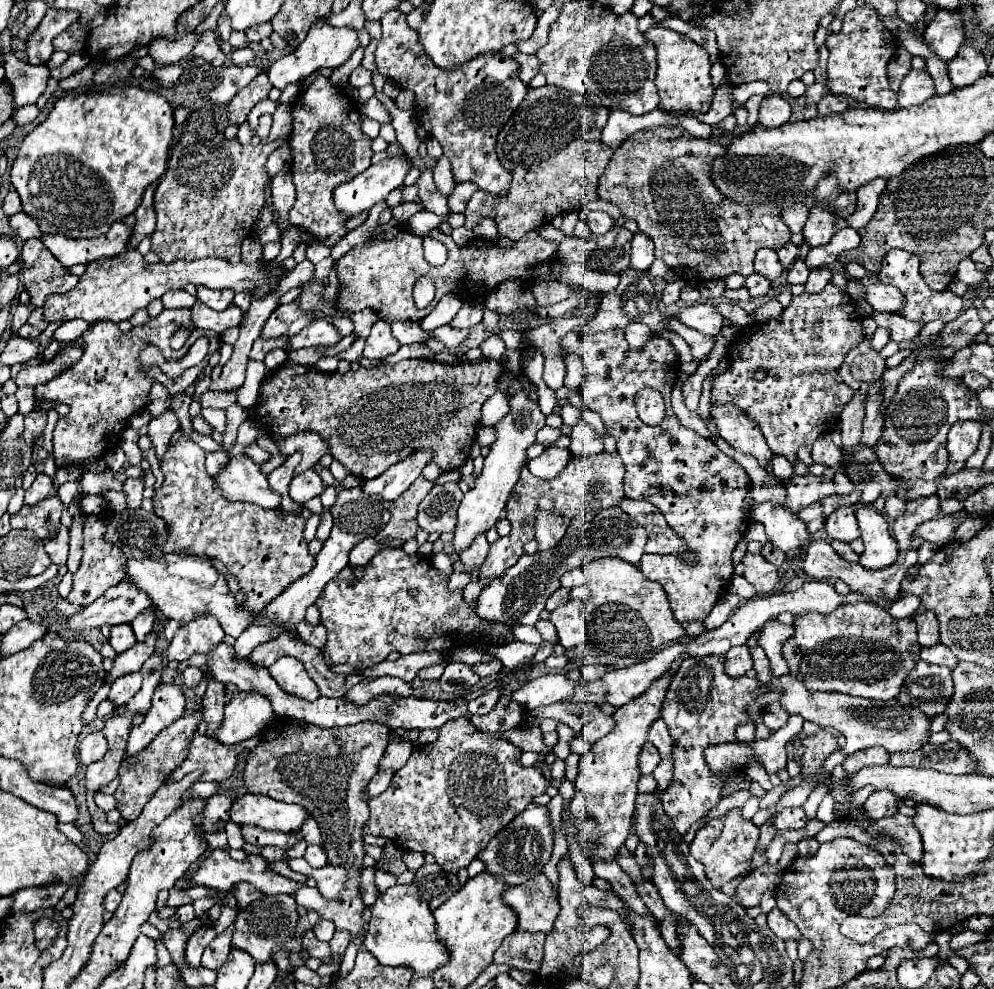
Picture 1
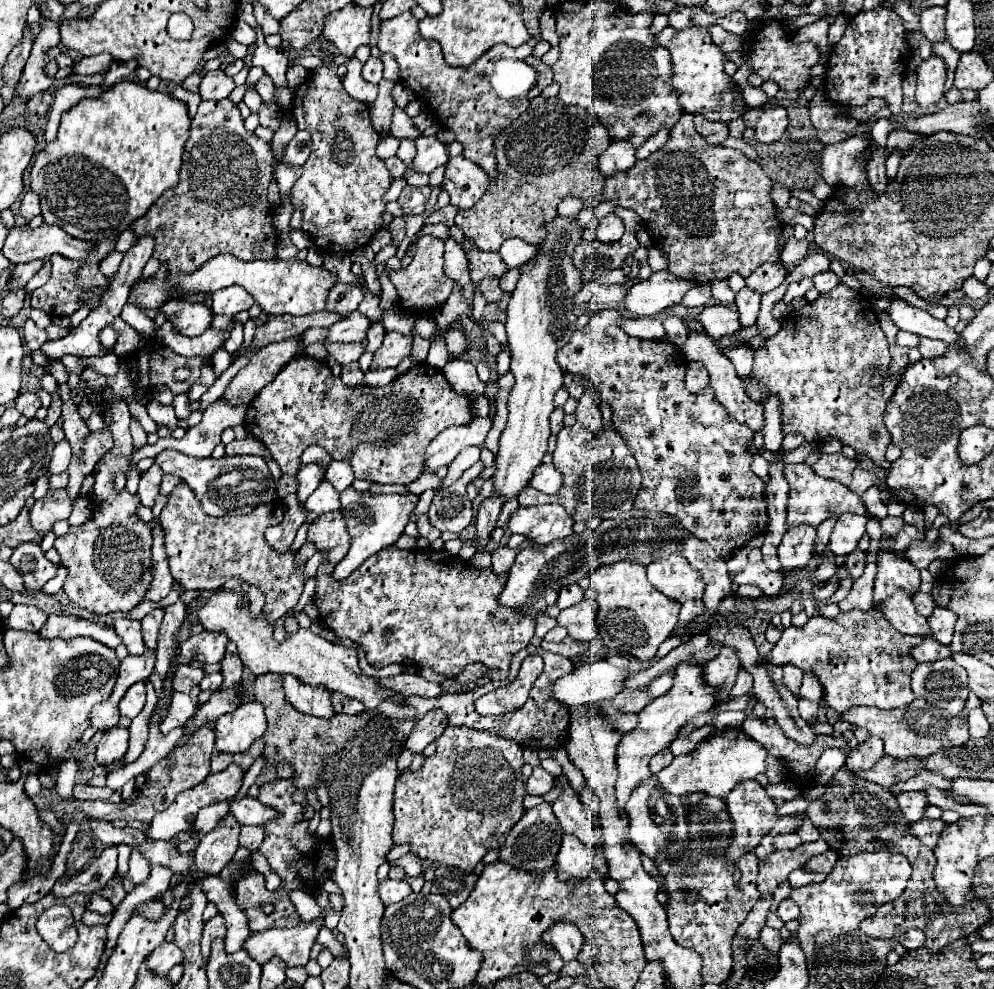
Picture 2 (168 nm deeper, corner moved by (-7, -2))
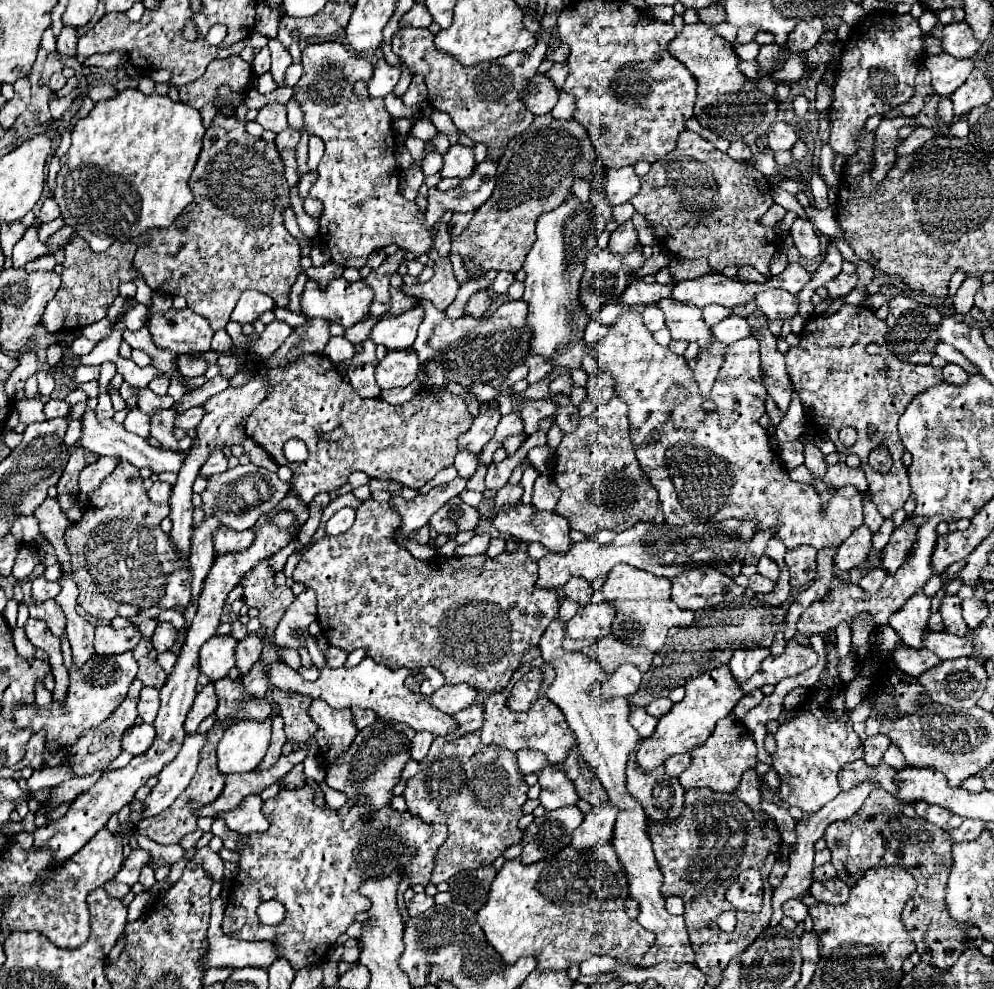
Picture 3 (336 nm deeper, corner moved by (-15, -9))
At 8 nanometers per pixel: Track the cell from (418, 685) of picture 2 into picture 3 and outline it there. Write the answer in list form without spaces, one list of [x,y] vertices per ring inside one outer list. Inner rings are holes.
[[[458,684],[458,686],[442,686],[436,692],[432,692],[430,696],[424,696],[426,702],[430,702],[432,706],[436,706],[438,710],[442,710],[444,714],[454,714],[460,712],[464,708],[468,708],[470,704],[474,704],[478,690]]]

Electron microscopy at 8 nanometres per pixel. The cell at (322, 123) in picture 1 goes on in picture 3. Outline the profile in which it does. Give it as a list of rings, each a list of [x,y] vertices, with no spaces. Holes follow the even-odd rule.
[[[320,42],[320,44],[308,44],[302,50],[302,66],[304,76],[296,84],[296,100],[300,102],[304,110],[304,124],[308,134],[314,134],[324,140],[324,156],[318,166],[318,178],[310,188],[310,198],[318,198],[324,208],[320,216],[320,238],[322,244],[330,250],[330,256],[340,266],[352,266],[362,268],[366,264],[366,258],[380,248],[386,248],[388,244],[396,244],[402,250],[408,250],[416,256],[422,256],[430,250],[434,234],[430,228],[422,228],[424,214],[418,212],[418,206],[410,200],[406,200],[400,192],[400,176],[394,162],[394,148],[396,148],[396,134],[392,128],[392,118],[384,108],[382,98],[368,98],[362,100],[356,94],[352,94],[352,82],[354,80],[368,80],[372,74],[372,66],[362,56],[356,56],[352,50],[348,50],[340,42]],[[334,80],[344,80],[342,88],[336,92]],[[330,82],[330,90],[334,90],[332,98],[326,98],[324,88]]]

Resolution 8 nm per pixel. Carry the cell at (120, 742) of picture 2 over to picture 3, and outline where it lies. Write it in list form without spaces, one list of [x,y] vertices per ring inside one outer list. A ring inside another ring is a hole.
[[[152,724],[132,726],[122,738],[122,750],[136,756],[136,754],[146,752],[150,748],[152,740],[154,740],[154,726]]]

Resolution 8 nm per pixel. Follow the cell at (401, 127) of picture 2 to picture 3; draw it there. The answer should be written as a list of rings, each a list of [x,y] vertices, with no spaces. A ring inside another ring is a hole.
[[[434,148],[432,152],[428,152],[428,154],[424,156],[422,172],[424,172],[424,176],[432,176],[432,174],[436,174],[440,168],[442,168],[442,154]]]

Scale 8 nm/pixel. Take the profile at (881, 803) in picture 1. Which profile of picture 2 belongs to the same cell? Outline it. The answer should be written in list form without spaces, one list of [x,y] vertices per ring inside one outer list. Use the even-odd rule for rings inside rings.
[[[908,791],[908,793],[900,793],[896,795],[898,803],[900,803],[900,809],[902,813],[914,823],[914,821],[920,821],[924,819],[924,811],[928,807],[928,799],[922,791]]]

